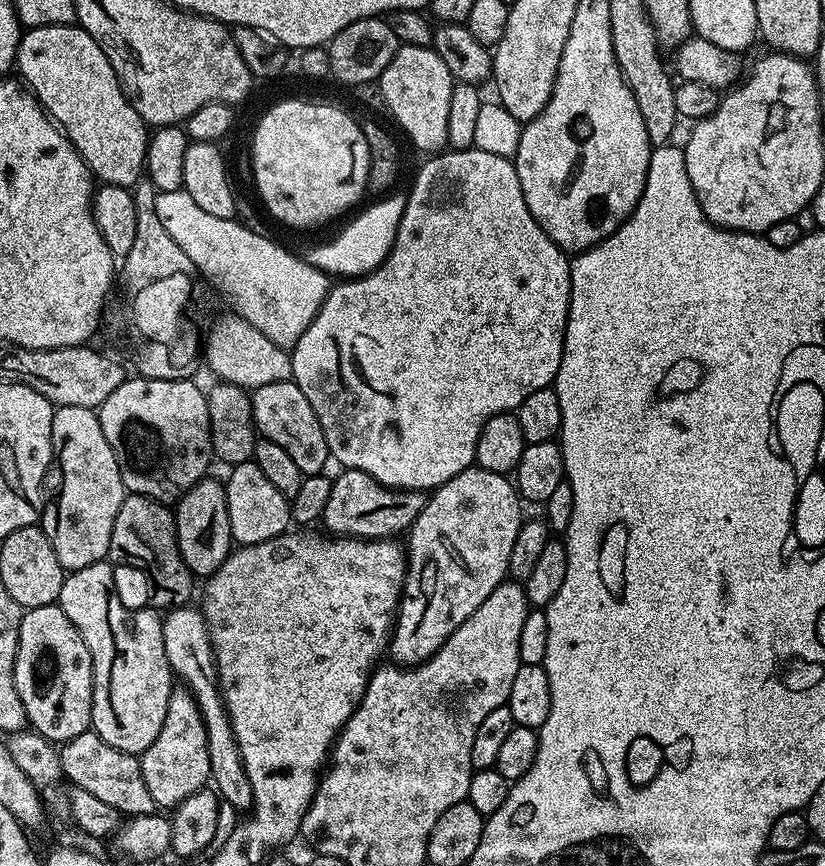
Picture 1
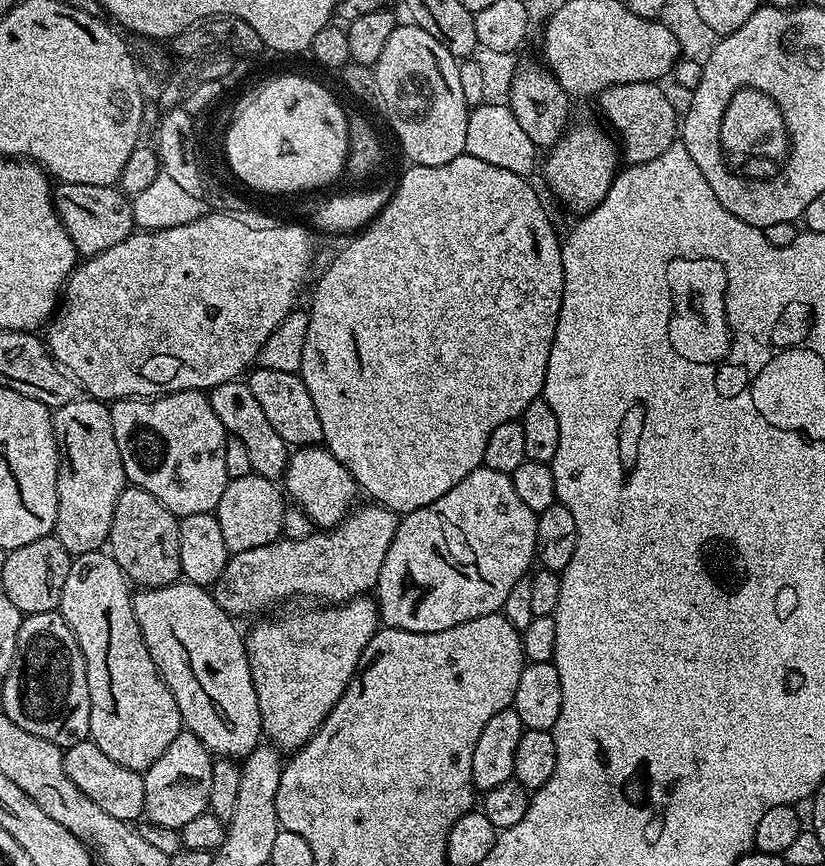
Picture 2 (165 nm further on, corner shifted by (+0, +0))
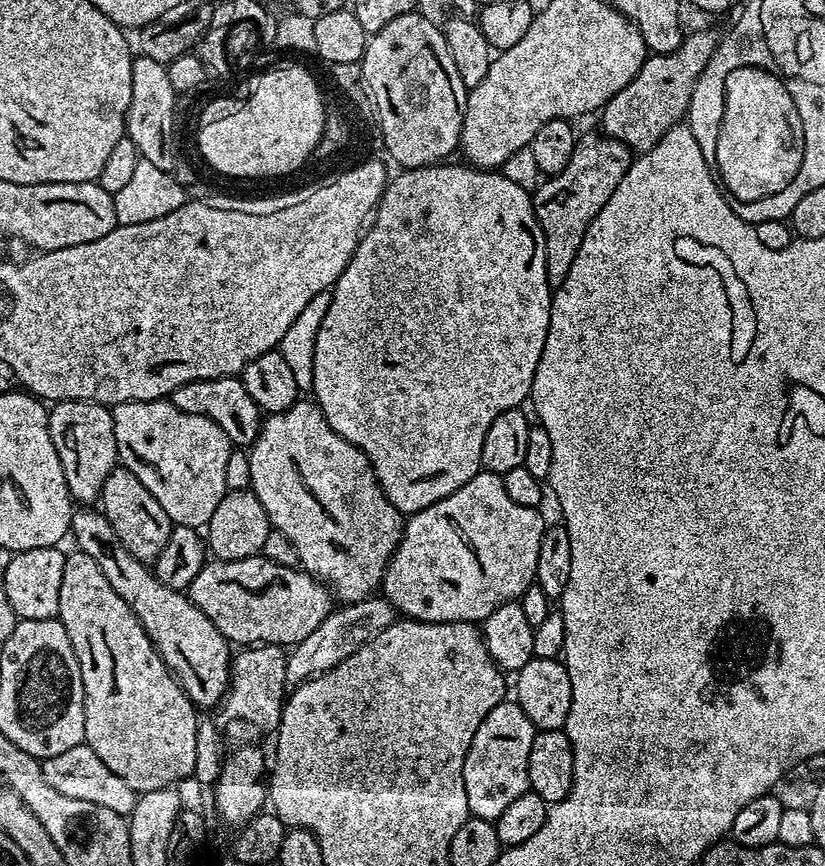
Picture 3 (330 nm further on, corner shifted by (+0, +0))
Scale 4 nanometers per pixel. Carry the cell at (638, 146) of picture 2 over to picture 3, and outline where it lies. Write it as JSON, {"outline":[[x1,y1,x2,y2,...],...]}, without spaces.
{"outline":[[588,132,585,136,583,133,577,139,570,162,566,162,566,170,562,170,557,176,547,177,543,181,545,184,537,192,531,193,532,209,538,218,538,226,542,226,542,238,546,238,546,278,553,286,566,282,566,274,570,274,570,266,574,263,574,258,578,258,590,222,598,214,598,210,606,206,610,194,614,194,618,182,622,182,626,170,634,159,631,148,627,148,612,136,596,132]]}

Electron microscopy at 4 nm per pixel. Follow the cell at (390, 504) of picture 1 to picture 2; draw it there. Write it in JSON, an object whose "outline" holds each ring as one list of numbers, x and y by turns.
{"outline":[[367,503,353,507,332,528,313,531,310,538,281,538,273,544,258,546,258,550,229,555,228,565,214,585,218,606,233,618,255,617,267,613,264,611,271,604,280,604,295,596,309,596,312,602,335,606,371,593,378,582,378,574,382,574,386,550,390,550,390,542,394,542,398,516,380,504]]}

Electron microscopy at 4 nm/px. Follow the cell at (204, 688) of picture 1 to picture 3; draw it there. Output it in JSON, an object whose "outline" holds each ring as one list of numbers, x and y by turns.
{"outline":[[92,506,77,507,72,513,70,536,71,539,76,539,75,547,79,551,90,554,90,558,94,558,98,566,102,566,102,574,106,574,106,582,114,586,118,598,128,603,130,610,146,630,150,642,156,647,156,652,162,658,162,662,171,670,172,677,180,684,180,689,190,698,190,702,200,710,212,707,215,709,223,701,225,692,229,688,234,657,229,640,218,630,218,626,214,626,214,622,210,622,210,618,206,618,206,614,202,614,202,610,194,606,194,602,187,594,157,580,155,571,145,561,134,558,134,554,130,554,130,550,126,550,122,542,118,542,118,534,114,534,114,526,110,526,103,511]]}

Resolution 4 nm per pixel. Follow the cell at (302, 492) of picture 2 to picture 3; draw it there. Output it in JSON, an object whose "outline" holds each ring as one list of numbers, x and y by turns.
{"outline":[[297,400,286,411,271,413,263,419,258,438,246,452,250,464,250,490,258,498,258,502,262,502,262,510,266,510,269,525,275,531,286,534,286,538,290,538,290,542,293,543,296,551,299,567,315,576,323,584,328,585,337,601,353,604,373,595,383,585,384,572,392,561,392,555,396,552,396,547,400,544,400,538,404,534,405,517,397,512,395,506,390,502,390,498,386,498,386,494,374,474,370,458,366,458,366,454,362,454,362,450,358,450,358,446,346,442,346,438,342,438,342,434,334,431,326,422,325,415,322,414,315,401,303,400]]}

